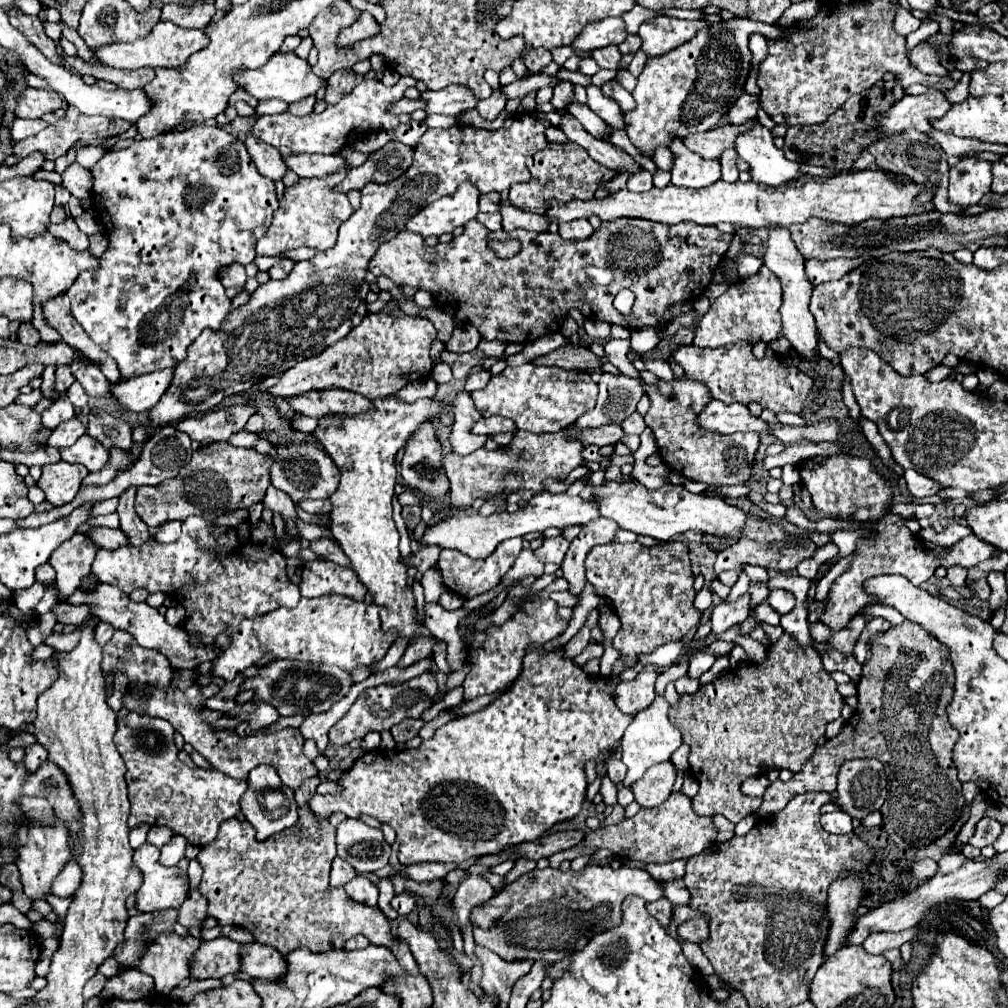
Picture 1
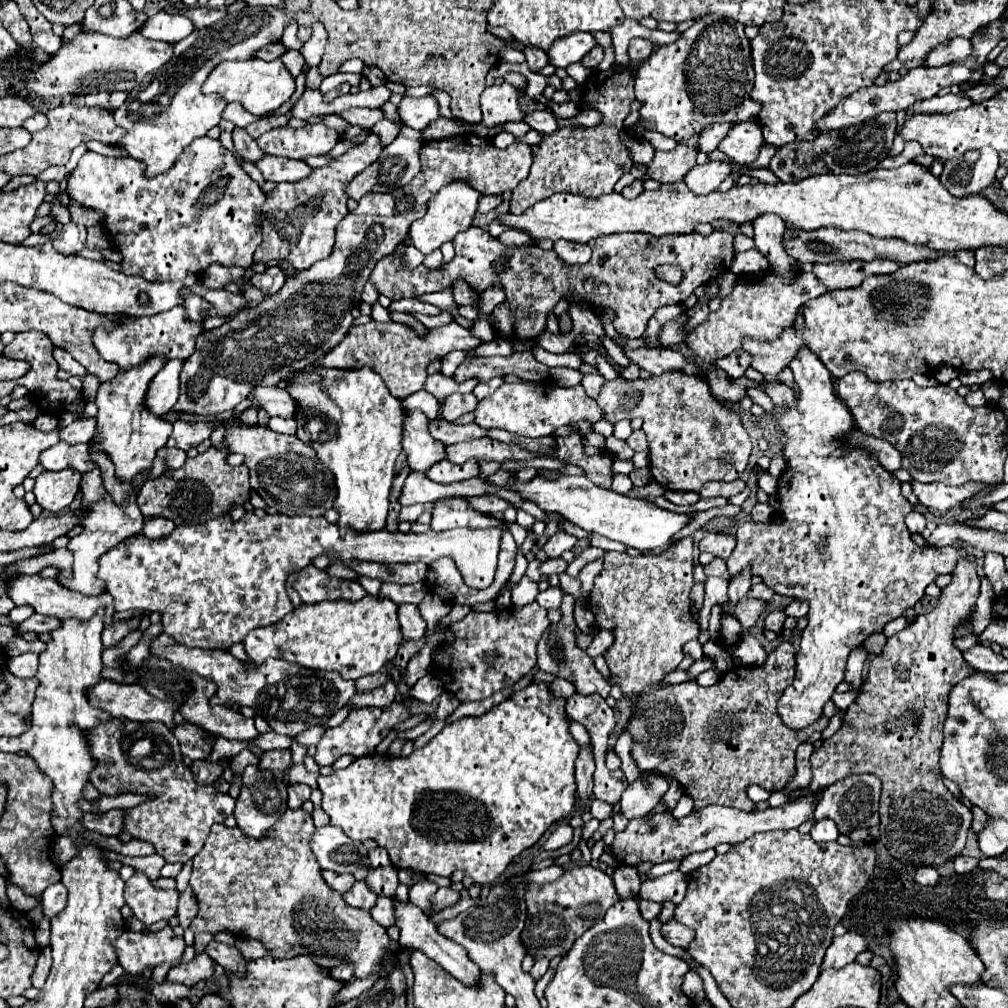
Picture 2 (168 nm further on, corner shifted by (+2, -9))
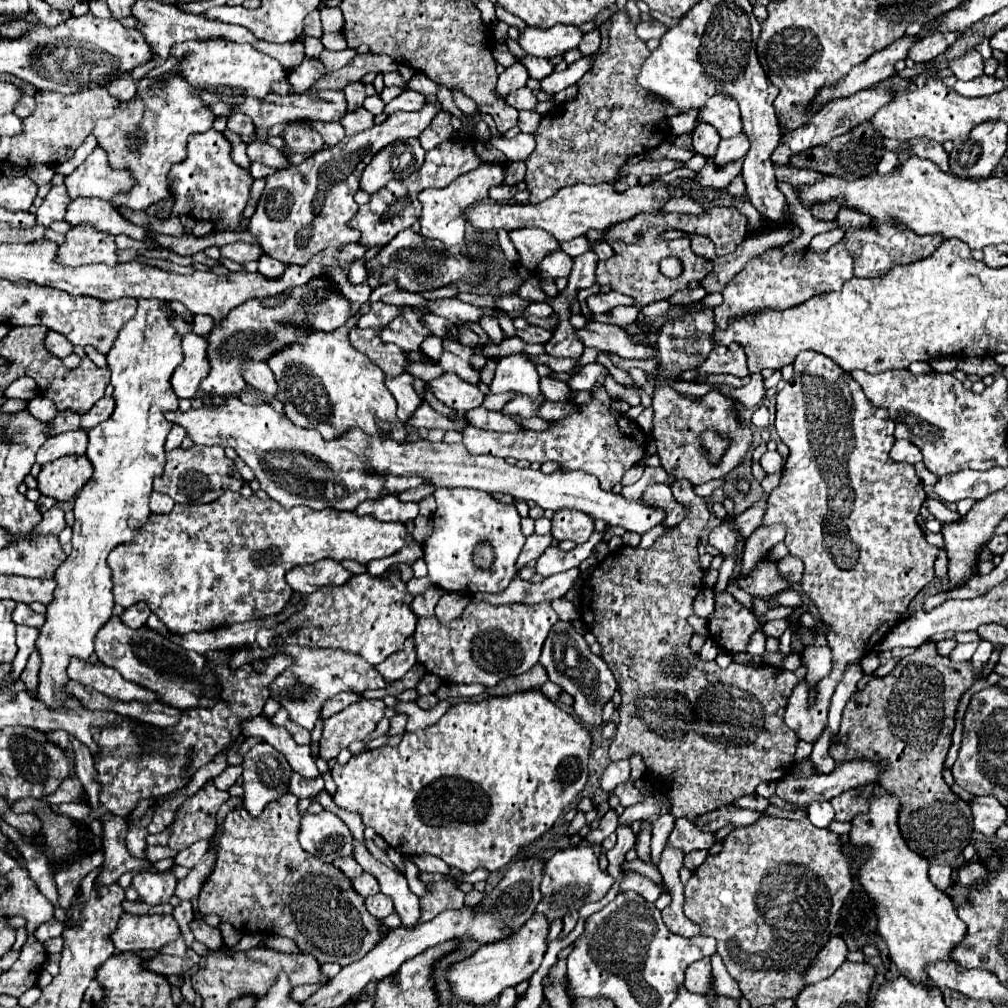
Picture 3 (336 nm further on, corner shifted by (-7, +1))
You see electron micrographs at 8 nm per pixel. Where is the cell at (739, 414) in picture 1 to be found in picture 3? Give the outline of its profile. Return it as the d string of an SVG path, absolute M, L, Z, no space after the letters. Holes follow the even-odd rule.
M897 441L891 449L891 459L897 463L919 463L921 461L921 453L919 449L915 449L915 445L911 445L911 441Z

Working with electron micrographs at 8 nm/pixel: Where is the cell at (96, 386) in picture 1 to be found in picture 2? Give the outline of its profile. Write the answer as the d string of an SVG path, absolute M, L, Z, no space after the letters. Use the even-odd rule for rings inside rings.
M54 349L54 351L52 351L52 357L56 359L56 363L58 363L60 369L64 369L64 371L68 371L68 373L72 373L72 375L78 375L78 377L84 377L84 375L86 375L86 369L84 369L82 365L78 365L78 363L70 357L68 351Z

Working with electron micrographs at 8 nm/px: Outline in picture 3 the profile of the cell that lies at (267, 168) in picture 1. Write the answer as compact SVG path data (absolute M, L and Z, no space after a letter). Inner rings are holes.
M233 113L229 117L227 129L233 131L233 133L237 133L237 135L247 135L247 137L251 137L255 133L255 125L253 125L251 117L247 117L243 113Z

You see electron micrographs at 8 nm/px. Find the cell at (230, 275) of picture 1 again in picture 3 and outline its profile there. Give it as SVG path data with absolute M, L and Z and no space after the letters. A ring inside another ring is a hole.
M229 243L221 247L221 257L231 259L235 263L249 263L249 261L257 261L261 257L261 247L251 245L251 243Z

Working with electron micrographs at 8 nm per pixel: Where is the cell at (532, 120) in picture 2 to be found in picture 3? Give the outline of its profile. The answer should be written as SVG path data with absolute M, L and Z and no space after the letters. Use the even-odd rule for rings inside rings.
M523 87L523 89L515 91L515 93L511 93L511 97L507 97L507 103L509 103L511 107L519 109L519 111L521 111L521 109L535 111L535 107L537 107L537 97L531 93L529 87Z

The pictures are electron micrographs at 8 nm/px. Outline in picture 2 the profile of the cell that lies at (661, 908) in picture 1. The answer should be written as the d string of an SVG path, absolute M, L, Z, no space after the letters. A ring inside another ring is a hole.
M636 895L636 901L638 901L638 905L640 905L640 913L642 913L642 917L644 919L654 919L654 917L658 917L660 915L660 909L662 909L662 905L660 903L654 903L654 901L646 901L646 899L642 899L640 895Z

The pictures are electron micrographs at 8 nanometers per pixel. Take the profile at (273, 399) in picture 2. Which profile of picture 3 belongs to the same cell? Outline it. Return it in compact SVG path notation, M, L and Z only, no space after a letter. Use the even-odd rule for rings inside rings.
M243 361L243 367L245 367L245 377L247 377L247 383L269 395L269 397L277 397L277 381L275 381L275 375L271 373L269 365L267 363L255 363L255 361Z

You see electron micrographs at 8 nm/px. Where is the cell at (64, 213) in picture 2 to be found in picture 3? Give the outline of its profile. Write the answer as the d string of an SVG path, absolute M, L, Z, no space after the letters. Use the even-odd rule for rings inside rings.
M57 185L49 191L49 195L45 197L43 205L37 209L37 223L39 225L51 225L53 221L61 221L65 219L67 213L67 205L71 203L67 187L65 185Z

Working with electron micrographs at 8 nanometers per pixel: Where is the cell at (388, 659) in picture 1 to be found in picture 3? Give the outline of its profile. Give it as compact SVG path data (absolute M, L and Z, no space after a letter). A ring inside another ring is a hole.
M431 587L427 589L423 595L417 595L411 603L411 611L421 619L421 617L431 617L433 615L433 609L441 597L441 589L439 587Z

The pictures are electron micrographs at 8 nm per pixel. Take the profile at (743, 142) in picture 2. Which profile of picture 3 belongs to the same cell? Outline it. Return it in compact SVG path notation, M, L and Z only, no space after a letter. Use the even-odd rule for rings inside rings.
M721 93L711 97L711 101L707 101L707 105L699 113L697 121L711 123L719 131L721 139L731 139L731 137L743 133L743 121L741 121L737 103Z

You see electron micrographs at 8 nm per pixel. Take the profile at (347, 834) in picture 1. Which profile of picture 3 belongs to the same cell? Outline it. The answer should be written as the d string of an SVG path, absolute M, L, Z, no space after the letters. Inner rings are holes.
M321 811L319 815L307 813L301 821L299 843L307 853L323 863L353 855L353 835L349 827L331 811Z

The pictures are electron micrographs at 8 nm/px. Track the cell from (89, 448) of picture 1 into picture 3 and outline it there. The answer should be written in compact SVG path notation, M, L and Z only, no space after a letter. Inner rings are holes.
M83 429L59 433L49 437L37 451L37 463L47 465L65 455L85 455L85 449L87 449L87 433Z

